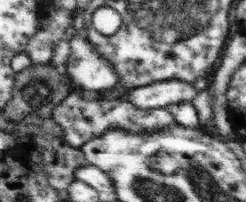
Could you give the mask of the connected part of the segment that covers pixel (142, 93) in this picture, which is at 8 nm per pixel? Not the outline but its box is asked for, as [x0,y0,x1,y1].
[127,79,197,109]

